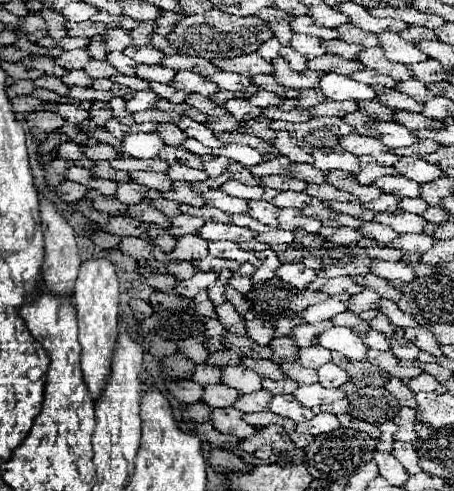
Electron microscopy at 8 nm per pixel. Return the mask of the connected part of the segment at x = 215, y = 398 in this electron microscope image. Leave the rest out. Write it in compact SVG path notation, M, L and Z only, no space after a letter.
M211 384L211 386L205 386L201 402L205 402L211 408L221 408L221 406L233 406L237 396L239 392L225 384Z

